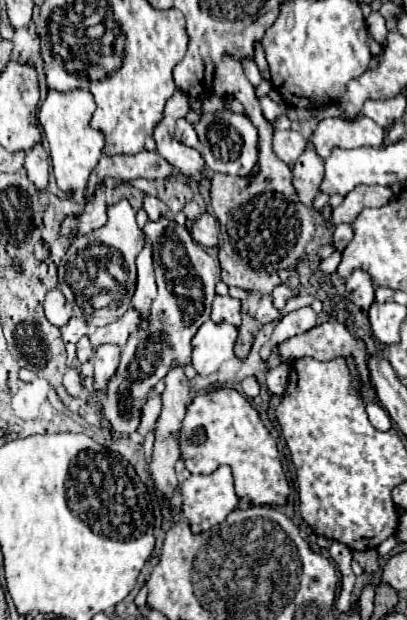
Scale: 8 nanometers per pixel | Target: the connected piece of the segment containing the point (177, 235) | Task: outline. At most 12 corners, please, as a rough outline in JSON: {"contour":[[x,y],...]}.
{"contour":[[172,218],[144,226],[158,296],[100,394],[112,430],[210,318],[220,266]]}

